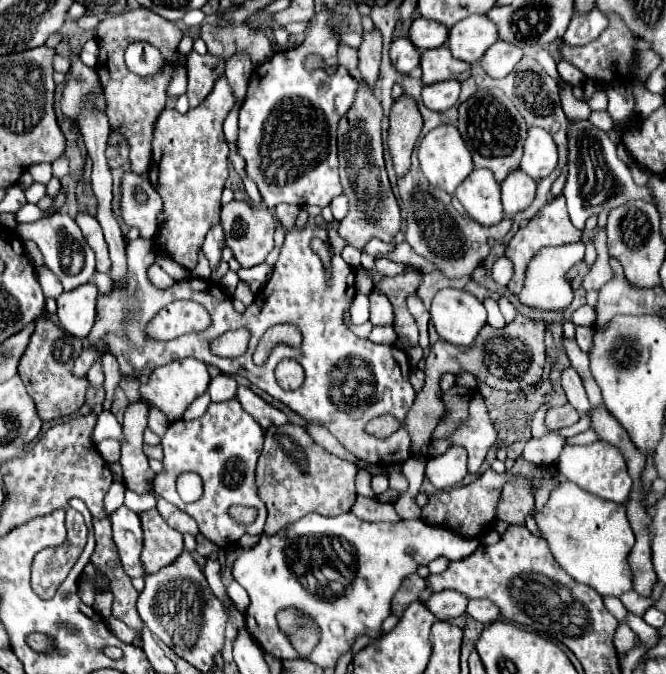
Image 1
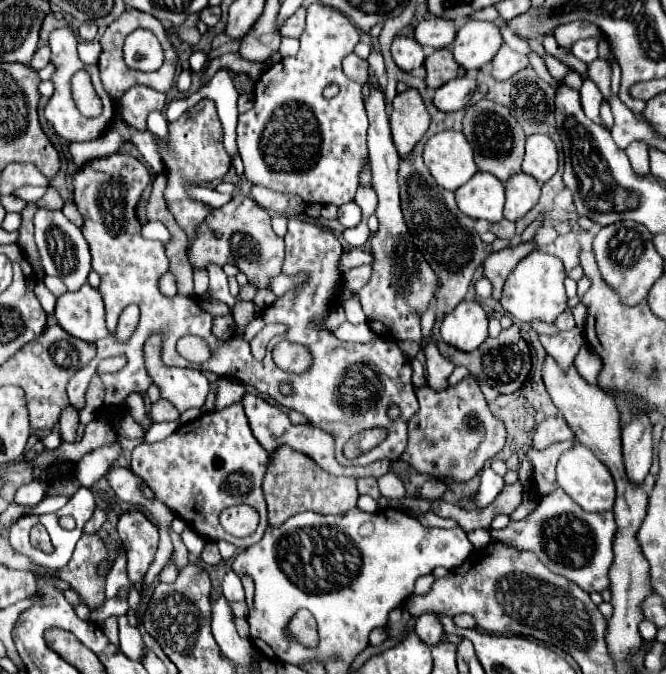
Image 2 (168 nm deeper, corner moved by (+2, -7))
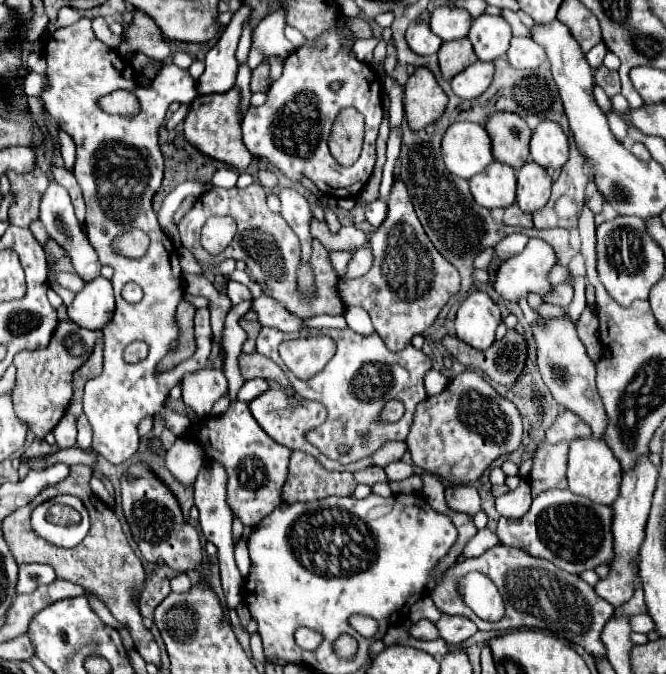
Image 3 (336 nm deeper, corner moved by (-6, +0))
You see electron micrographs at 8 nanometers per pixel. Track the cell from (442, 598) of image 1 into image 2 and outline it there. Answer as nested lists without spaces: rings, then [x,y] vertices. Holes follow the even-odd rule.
[[[423,613],[417,617],[415,621],[415,629],[417,629],[417,635],[425,639],[427,645],[435,645],[441,641],[441,635],[443,635],[443,625],[439,621],[439,615],[437,613]]]

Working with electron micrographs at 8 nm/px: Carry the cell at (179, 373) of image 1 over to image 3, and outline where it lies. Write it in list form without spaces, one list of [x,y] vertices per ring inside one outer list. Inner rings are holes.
[[[203,368],[195,373],[189,373],[183,382],[182,400],[197,414],[197,416],[209,416],[213,404],[227,394],[227,378],[221,370]]]

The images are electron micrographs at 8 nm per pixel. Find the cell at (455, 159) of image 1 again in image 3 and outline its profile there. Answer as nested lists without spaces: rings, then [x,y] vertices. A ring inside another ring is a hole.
[[[455,122],[443,136],[443,160],[451,174],[473,178],[491,162],[491,138],[485,126],[475,122]]]

